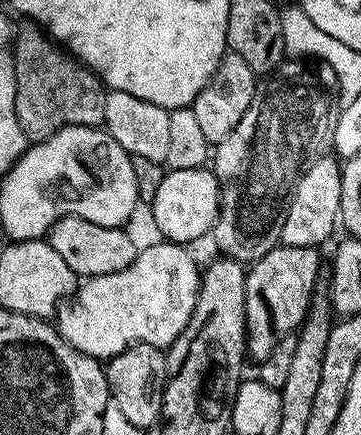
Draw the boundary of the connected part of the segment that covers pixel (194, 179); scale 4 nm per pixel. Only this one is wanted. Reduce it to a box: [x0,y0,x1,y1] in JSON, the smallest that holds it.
[148,167,219,247]

